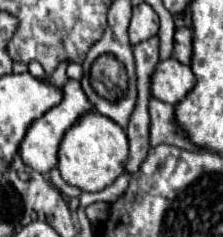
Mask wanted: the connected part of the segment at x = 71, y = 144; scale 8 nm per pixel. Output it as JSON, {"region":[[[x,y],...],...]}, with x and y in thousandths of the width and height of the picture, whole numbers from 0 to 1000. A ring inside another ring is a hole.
{"region":[[[390,468],[283,570],[283,595],[265,612],[256,713],[291,772],[372,806],[453,806],[561,722],[570,646],[578,612],[561,544],[543,544],[516,511],[489,511],[489,494],[435,468]]]}

